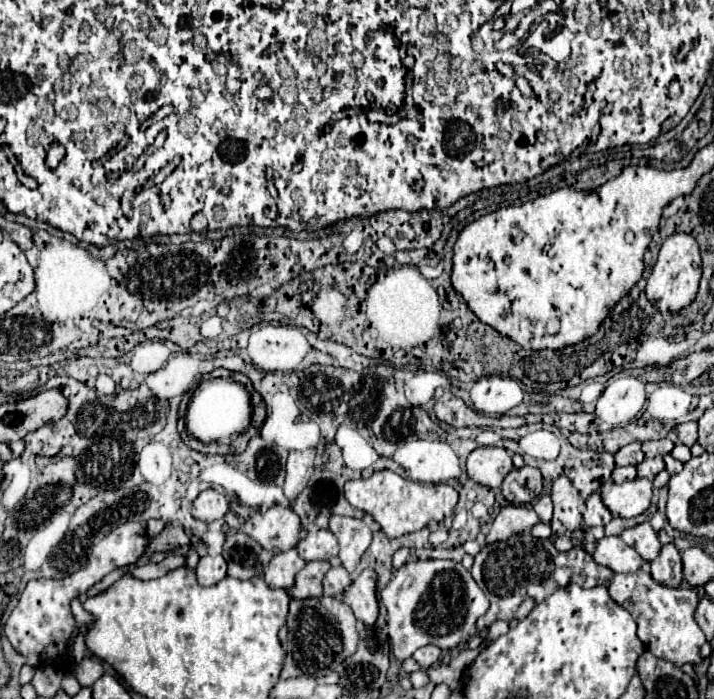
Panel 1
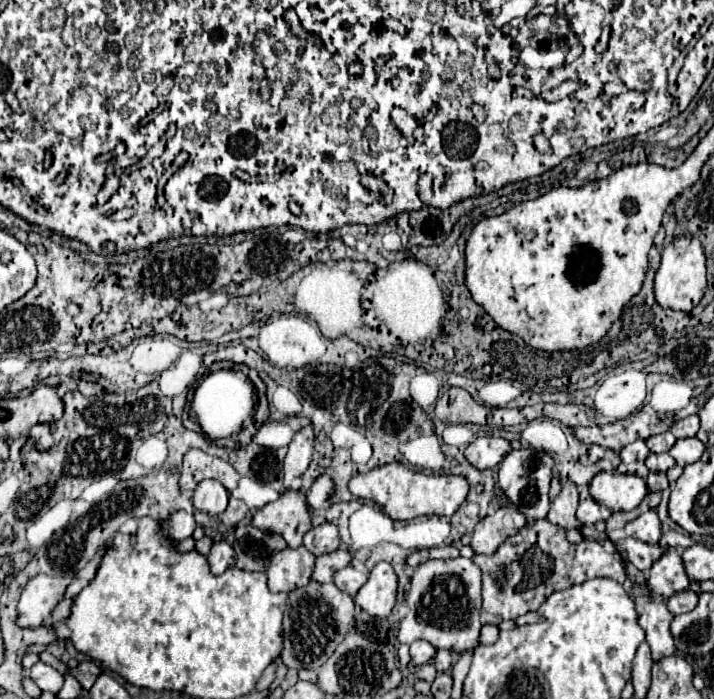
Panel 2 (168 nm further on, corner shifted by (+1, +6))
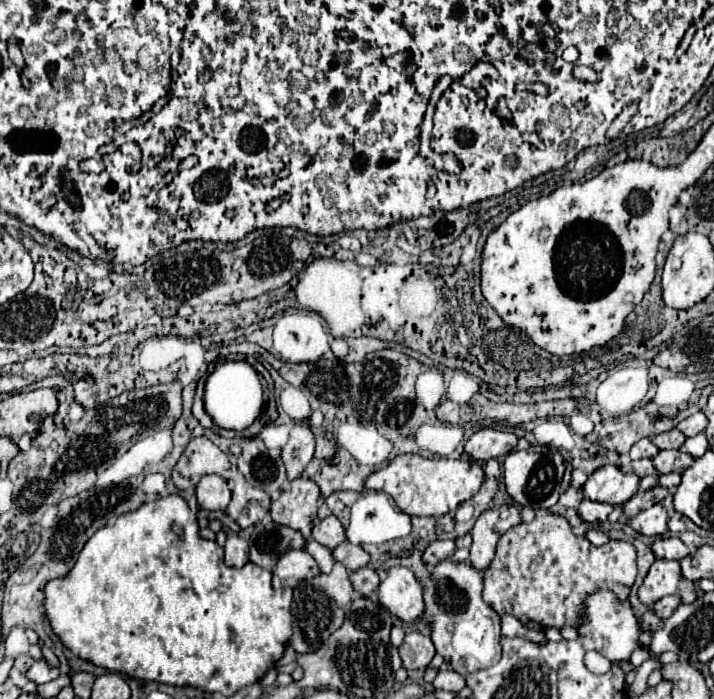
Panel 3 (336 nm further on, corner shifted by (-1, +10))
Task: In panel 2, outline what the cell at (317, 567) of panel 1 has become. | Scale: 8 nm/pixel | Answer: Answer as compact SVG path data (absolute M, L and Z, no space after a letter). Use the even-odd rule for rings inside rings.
M336 549L332 553L326 553L326 555L320 555L316 557L316 565L314 565L314 573L312 573L312 581L318 581L318 583L328 583L332 581L332 575L350 565L350 553L346 549Z

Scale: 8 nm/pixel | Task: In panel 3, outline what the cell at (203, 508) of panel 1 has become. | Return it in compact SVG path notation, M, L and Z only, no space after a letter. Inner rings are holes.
M206 475L196 485L198 505L206 511L224 511L230 503L230 489L218 475Z

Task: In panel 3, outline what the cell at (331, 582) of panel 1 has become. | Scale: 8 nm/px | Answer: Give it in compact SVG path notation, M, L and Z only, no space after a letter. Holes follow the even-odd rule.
M362 567L350 575L350 581L356 591L370 597L372 593L376 593L376 589L380 585L380 575L372 567Z

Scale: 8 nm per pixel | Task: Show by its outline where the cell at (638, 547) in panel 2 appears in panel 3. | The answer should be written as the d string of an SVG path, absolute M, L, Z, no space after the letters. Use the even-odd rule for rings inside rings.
M668 537L652 543L652 551L656 557L674 559L674 561L682 561L684 557L690 555L690 549L678 537Z

